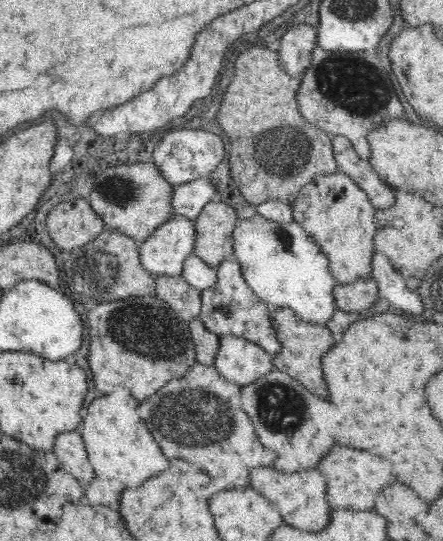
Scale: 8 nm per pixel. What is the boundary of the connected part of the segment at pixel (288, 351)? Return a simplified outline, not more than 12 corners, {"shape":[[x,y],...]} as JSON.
{"shape":[[293,310],[271,315],[282,343],[272,358],[312,394],[328,398],[322,356],[330,330]]}

